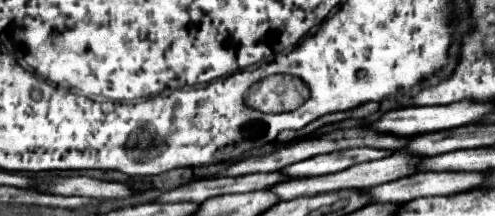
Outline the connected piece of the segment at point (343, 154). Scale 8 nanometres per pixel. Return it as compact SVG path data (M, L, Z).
M346 148L346 150L338 150L338 152L330 152L330 154L320 154L320 156L312 156L306 160L300 160L296 164L288 164L284 170L280 170L286 176L294 176L294 178L302 178L302 176L322 176L322 174L332 174L332 172L340 172L344 168L350 168L354 164L360 162L368 162L368 160L378 160L378 158L386 158L390 156L390 150L372 150L372 148Z

